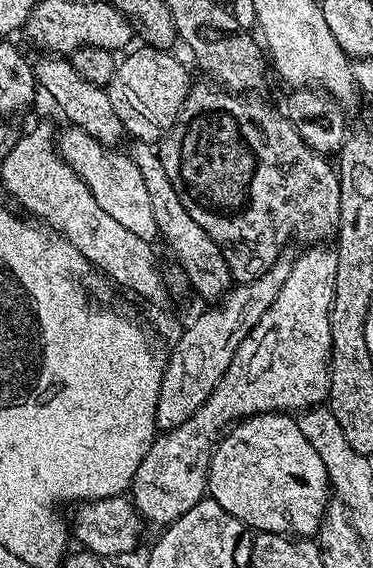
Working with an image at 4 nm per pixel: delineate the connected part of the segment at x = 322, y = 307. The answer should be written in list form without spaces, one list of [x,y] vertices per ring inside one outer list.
[[[311,245],[304,251],[307,252],[298,256],[293,269],[289,269],[289,277],[285,285],[281,285],[281,293],[277,293],[273,305],[265,309],[265,317],[253,325],[249,337],[245,337],[237,353],[233,353],[233,361],[229,361],[229,369],[225,369],[225,377],[217,381],[205,405],[201,405],[201,409],[197,409],[185,425],[177,425],[177,429],[156,437],[141,465],[137,465],[129,498],[148,524],[166,525],[177,521],[177,517],[189,513],[193,505],[205,498],[209,477],[205,461],[210,460],[211,452],[232,425],[250,415],[302,413],[308,407],[320,406],[328,398],[331,389],[331,306],[337,285],[337,253],[327,245]]]

